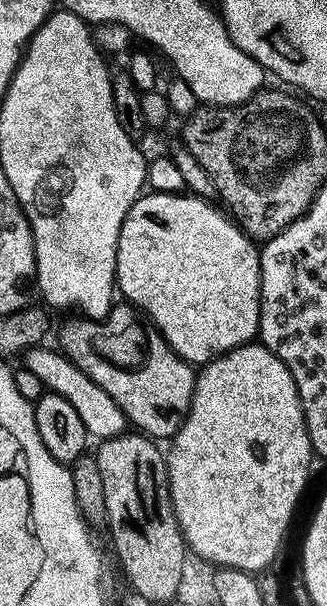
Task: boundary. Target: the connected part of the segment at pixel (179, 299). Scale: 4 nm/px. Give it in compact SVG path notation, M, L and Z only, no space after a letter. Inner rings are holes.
M188 191L178 193L146 192L138 197L136 203L127 211L123 227L119 231L117 244L117 280L116 288L126 302L136 305L144 316L161 332L163 339L171 348L194 367L206 365L214 357L223 357L241 345L250 344L259 333L259 311L261 310L261 255L253 238L248 237L241 226L233 220L224 208L212 205L204 196L196 196Z

